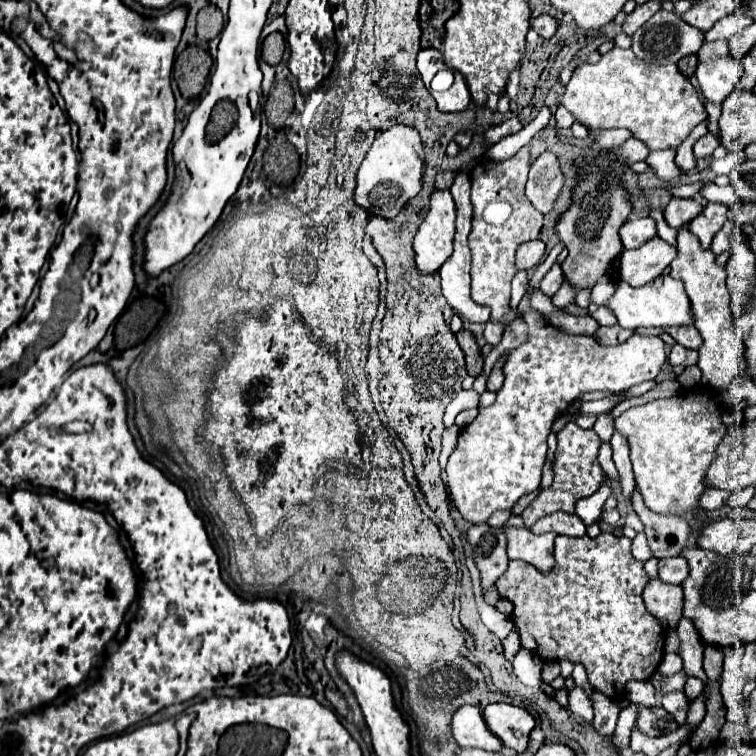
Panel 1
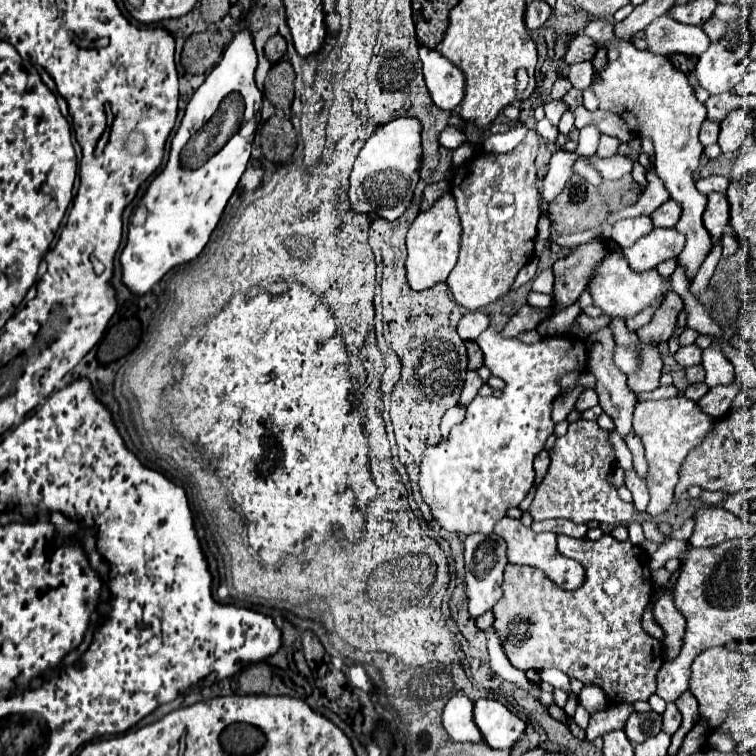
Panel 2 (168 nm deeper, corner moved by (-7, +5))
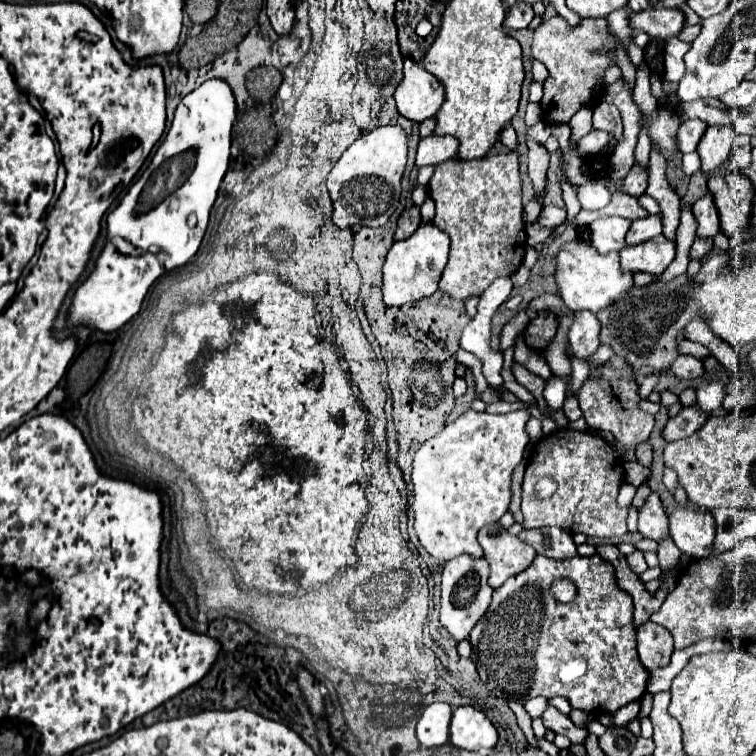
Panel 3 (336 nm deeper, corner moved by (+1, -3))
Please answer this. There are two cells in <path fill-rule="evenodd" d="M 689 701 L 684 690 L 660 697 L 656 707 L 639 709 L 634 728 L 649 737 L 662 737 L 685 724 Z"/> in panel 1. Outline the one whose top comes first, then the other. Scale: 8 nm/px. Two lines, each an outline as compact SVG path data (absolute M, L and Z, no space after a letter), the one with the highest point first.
M684 690L668 693L660 697L659 706L666 709L667 713L670 713L679 726L685 724L687 710L689 710L689 701L687 701Z
M644 707L639 709L634 728L649 737L662 737L679 728L674 718L660 707Z

